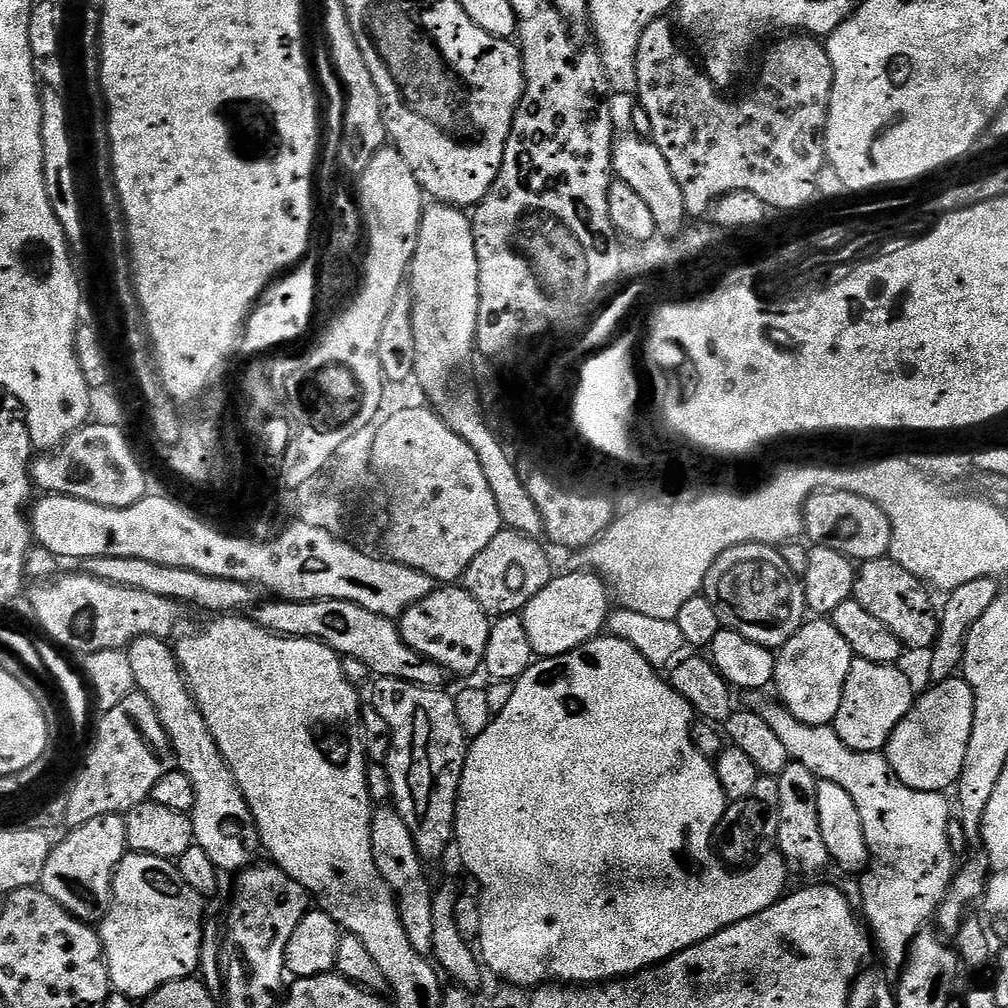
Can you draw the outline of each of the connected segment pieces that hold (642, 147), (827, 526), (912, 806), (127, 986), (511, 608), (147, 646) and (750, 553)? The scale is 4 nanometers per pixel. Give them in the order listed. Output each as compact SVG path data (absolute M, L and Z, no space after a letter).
M635 134L621 135L612 148L612 168L617 179L624 183L646 203L654 217L654 226L661 237L675 238L686 227L687 212L682 190L667 165L666 158L656 144Z
M815 492L804 507L804 531L813 545L833 548L853 562L883 560L892 547L892 527L874 502L849 492Z
M775 699L768 700L758 708L762 718L770 722L770 730L774 730L786 746L789 761L806 766L816 775L817 781L834 782L854 798L854 806L858 806L858 814L862 817L862 830L866 834L870 863L866 871L859 877L860 896L864 899L862 916L870 929L874 948L880 951L884 960L907 961L912 943L917 934L925 931L928 919L937 915L944 895L952 884L954 875L954 857L950 848L950 838L947 837L947 826L954 819L954 808L948 805L948 796L943 792L916 792L906 786L894 774L887 755L884 752L855 752L838 738L835 727L810 726L798 722L789 714L787 708Z
M133 851L125 854L112 879L112 904L98 925L109 985L143 1002L170 982L195 977L206 923L204 904L173 861Z
M502 530L470 562L462 577L463 587L484 607L489 617L499 618L523 613L524 608L553 579L552 564L540 549L539 539L524 536L521 532Z
M143 636L128 645L126 651L134 670L136 688L150 698L170 738L175 767L194 782L194 806L190 815L195 847L206 850L210 862L214 862L221 873L239 874L251 868L257 863L259 856L256 855L262 852L252 811L206 726L206 718L202 718L200 707L184 679L184 671L176 660L173 645L153 636Z
M739 544L727 548L710 566L702 595L718 610L723 627L766 646L779 650L806 623L804 586L801 577L786 566L782 554L770 544Z

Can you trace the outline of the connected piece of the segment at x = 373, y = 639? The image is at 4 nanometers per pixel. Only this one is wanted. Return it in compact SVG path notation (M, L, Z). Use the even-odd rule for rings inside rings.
M268 598L268 601L257 602L250 609L250 619L262 630L273 632L276 636L301 636L307 640L317 640L340 653L341 657L349 656L358 658L358 662L366 662L373 677L385 680L401 680L410 682L414 686L423 688L443 689L446 673L442 666L438 666L430 658L418 654L402 638L397 621L395 619L370 614L370 610L362 610L354 602L345 600L282 600L279 598Z

